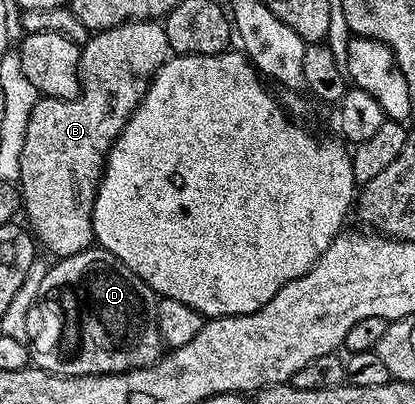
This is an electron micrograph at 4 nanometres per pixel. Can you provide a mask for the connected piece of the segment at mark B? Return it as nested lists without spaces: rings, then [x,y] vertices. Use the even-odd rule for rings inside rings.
[[[158,20],[153,21],[125,21],[122,25],[114,25],[112,29],[101,29],[92,32],[87,38],[86,45],[82,46],[82,53],[79,61],[79,75],[82,80],[82,89],[75,99],[57,99],[40,96],[39,101],[33,107],[33,115],[29,115],[29,127],[25,127],[25,147],[21,147],[21,171],[19,172],[18,188],[21,190],[21,205],[26,211],[26,220],[33,230],[34,236],[40,242],[47,244],[48,249],[56,253],[56,258],[72,257],[81,251],[92,248],[95,241],[93,231],[93,207],[95,197],[99,193],[99,180],[103,178],[103,167],[107,160],[107,152],[113,147],[113,143],[122,135],[124,127],[129,123],[129,119],[139,109],[139,104],[143,102],[143,97],[147,89],[151,86],[151,78],[155,76],[158,69],[172,56],[169,47],[169,39],[165,35],[162,24]]]

